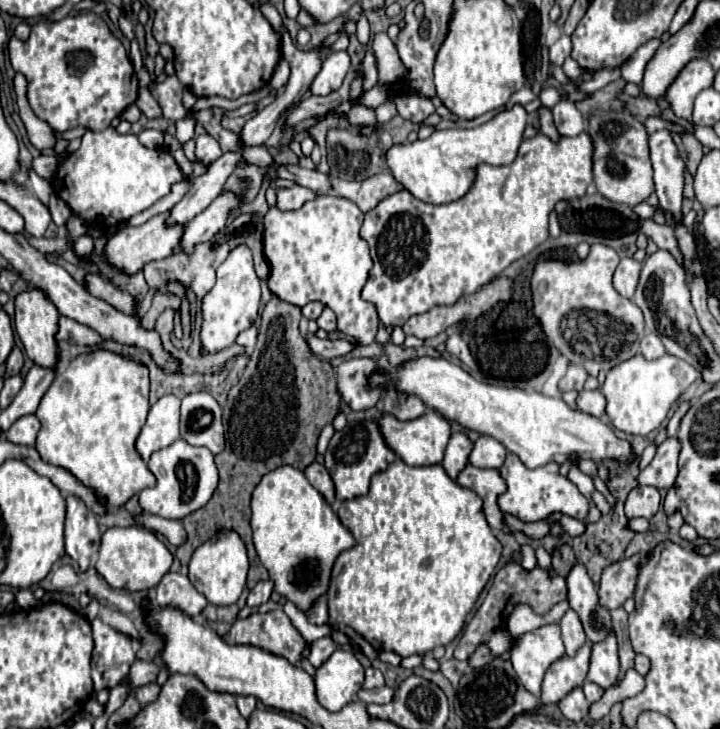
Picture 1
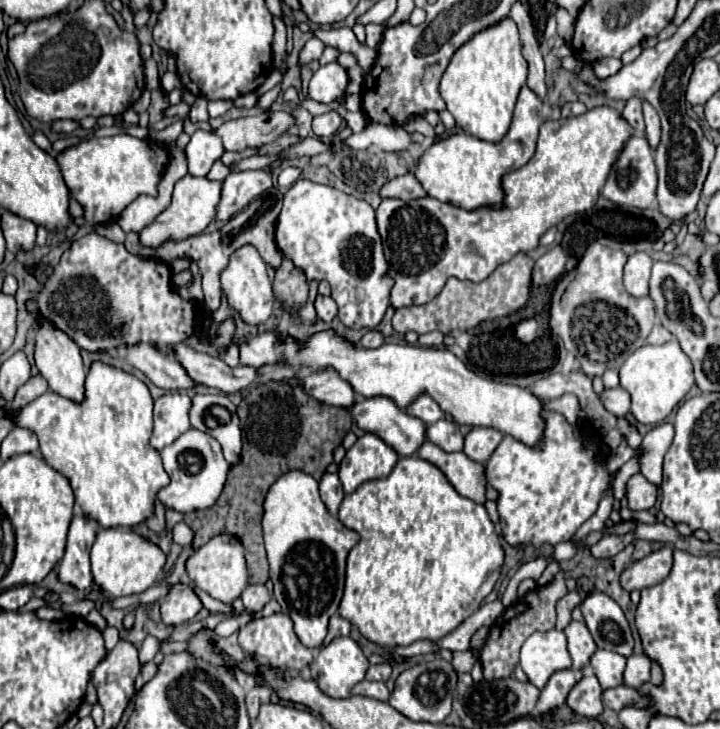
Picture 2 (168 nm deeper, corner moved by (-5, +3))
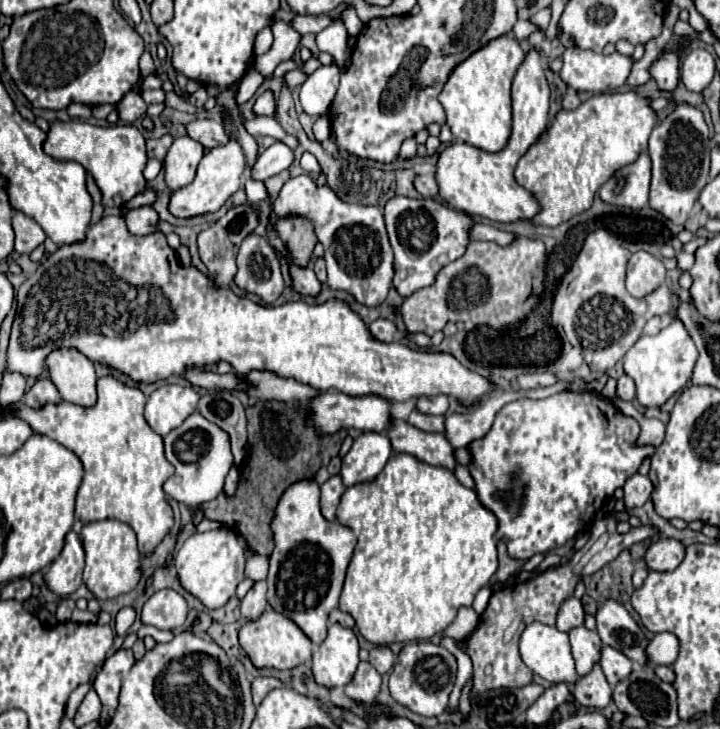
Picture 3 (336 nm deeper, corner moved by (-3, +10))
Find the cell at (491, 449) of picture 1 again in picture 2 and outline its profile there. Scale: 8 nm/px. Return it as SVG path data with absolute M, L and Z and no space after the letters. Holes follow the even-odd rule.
M474 427L464 437L464 453L472 461L484 465L490 459L490 455L496 451L500 441L502 441L502 433L500 431L488 429L488 427Z

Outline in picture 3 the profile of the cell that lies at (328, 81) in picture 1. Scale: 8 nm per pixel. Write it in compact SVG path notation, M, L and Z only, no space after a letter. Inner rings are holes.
M322 66L300 88L300 104L308 116L326 116L338 90L340 70Z

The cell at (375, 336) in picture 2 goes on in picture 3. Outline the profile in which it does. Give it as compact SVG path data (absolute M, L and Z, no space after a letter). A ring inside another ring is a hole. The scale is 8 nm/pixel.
M374 320L370 324L370 332L380 342L394 342L394 334L398 332L398 328L396 328L396 324L392 320Z

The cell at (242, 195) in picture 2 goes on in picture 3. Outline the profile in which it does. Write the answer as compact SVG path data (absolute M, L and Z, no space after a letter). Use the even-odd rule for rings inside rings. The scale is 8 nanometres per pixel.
M274 142L264 154L260 154L258 162L252 168L254 180L266 180L270 176L280 174L294 162L294 152L284 142Z

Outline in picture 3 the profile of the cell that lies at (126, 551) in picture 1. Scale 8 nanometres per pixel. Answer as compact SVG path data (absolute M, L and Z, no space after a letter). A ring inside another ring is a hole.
M114 518L90 522L80 528L80 538L84 546L84 584L88 590L98 598L116 598L118 594L130 592L140 580L140 554L136 548L136 534L134 530Z

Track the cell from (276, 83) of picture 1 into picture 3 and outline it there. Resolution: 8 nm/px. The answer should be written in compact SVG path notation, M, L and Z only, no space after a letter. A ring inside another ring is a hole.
M334 22L330 26L326 26L318 36L316 36L316 44L320 52L328 52L334 56L334 60L338 62L338 68L344 68L348 64L348 32L346 26L342 22Z

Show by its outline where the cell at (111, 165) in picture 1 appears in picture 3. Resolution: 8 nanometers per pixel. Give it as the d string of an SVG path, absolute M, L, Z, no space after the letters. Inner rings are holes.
M54 120L44 140L44 152L56 160L74 160L92 172L98 188L102 190L102 204L106 208L122 206L140 194L146 186L142 170L148 162L144 136L134 126L92 126L78 120Z

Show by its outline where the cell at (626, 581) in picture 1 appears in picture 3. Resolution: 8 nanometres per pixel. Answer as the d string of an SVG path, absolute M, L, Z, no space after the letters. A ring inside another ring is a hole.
M660 538L658 542L654 542L644 560L648 564L650 570L656 570L656 572L666 572L666 570L676 570L682 560L684 560L684 544L680 540L674 540L674 538Z

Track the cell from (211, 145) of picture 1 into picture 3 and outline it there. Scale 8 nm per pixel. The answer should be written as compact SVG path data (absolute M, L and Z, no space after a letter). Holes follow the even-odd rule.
M180 136L172 142L166 158L164 158L164 182L174 192L188 186L194 180L196 166L204 156L202 144L190 140L188 136Z

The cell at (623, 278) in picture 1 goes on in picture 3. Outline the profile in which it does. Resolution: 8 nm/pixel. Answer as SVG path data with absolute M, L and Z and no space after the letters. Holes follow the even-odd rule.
M640 250L632 254L628 262L626 290L636 298L644 298L652 294L660 284L664 284L664 276L666 276L664 264L652 254Z

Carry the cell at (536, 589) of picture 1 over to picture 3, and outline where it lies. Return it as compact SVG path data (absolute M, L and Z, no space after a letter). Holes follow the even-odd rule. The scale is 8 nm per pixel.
M568 598L562 604L560 612L558 612L556 628L560 632L570 632L572 628L578 628L578 626L584 626L584 610L582 610L582 604L576 598Z

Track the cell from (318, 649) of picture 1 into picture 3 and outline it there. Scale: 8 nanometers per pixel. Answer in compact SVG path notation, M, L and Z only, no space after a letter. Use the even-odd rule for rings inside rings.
M332 610L330 612L330 622L334 624L334 622L338 622L338 624L342 624L342 626L348 626L348 628L352 628L354 626L354 618L350 616L350 614L346 614L346 612L342 612L342 610Z

